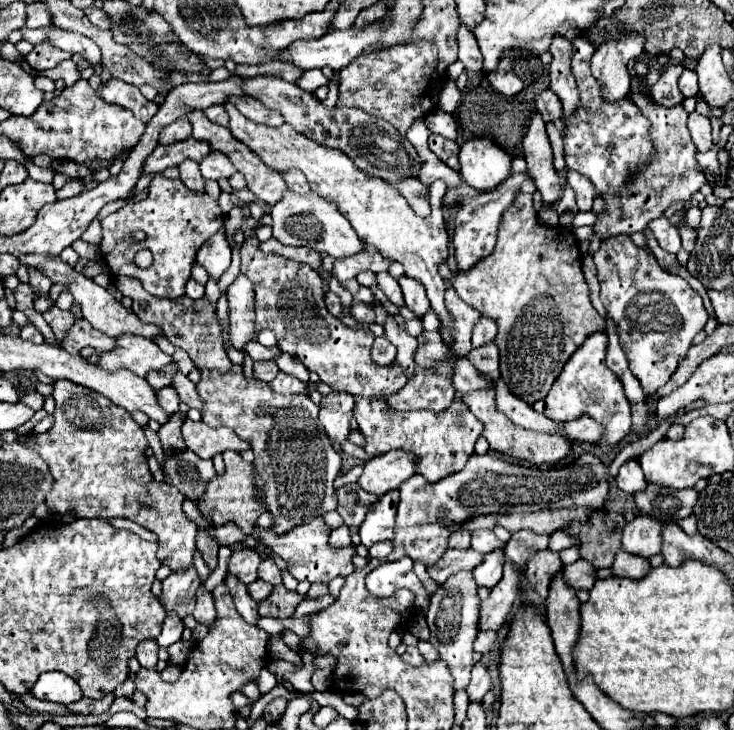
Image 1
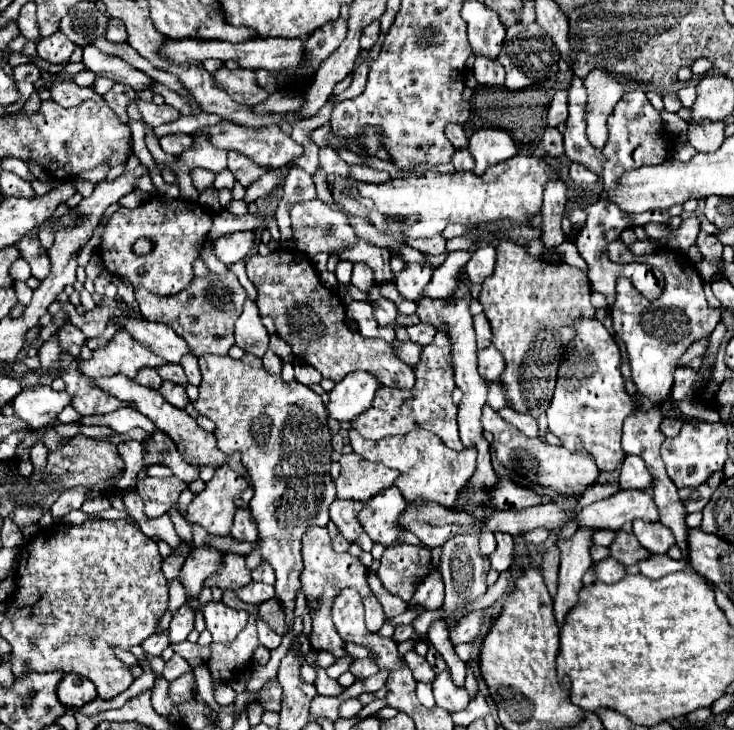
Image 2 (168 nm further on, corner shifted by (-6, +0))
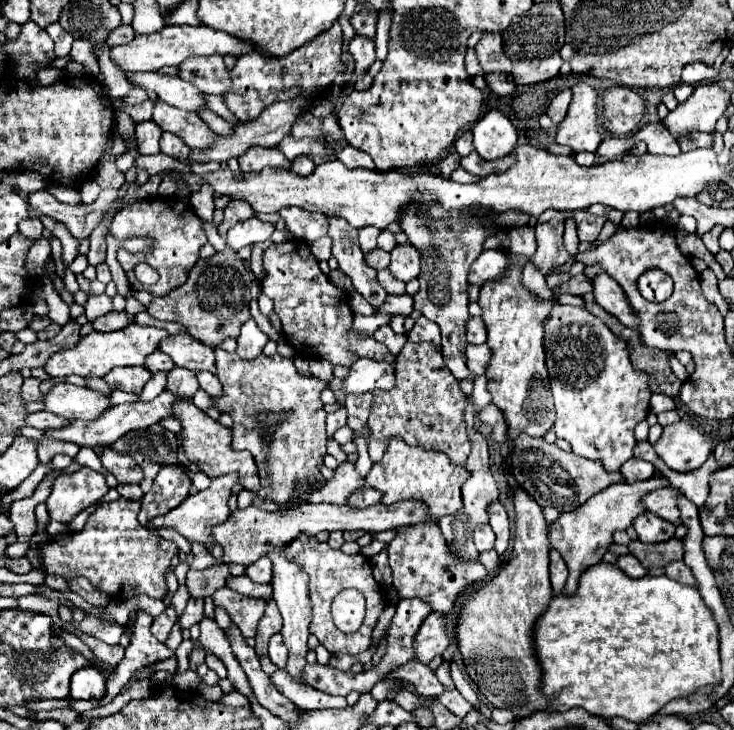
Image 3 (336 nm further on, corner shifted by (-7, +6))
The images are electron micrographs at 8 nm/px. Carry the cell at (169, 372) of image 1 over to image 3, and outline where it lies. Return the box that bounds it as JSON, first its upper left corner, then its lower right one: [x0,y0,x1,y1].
[103,366,151,394]

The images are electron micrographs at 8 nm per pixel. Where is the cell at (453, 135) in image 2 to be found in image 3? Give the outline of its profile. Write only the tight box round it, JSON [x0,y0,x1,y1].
[455,130,473,156]

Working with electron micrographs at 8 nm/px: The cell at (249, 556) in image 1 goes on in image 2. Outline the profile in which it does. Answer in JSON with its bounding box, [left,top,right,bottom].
[206,552,252,590]

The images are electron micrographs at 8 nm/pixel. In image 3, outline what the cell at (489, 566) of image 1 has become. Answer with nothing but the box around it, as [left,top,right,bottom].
[487,502,509,554]

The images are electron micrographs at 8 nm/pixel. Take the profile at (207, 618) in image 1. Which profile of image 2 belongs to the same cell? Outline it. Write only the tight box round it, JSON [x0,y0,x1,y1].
[202,602,248,642]

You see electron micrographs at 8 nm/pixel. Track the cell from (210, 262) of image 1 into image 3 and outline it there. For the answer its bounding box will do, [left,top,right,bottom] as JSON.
[227,216,275,250]

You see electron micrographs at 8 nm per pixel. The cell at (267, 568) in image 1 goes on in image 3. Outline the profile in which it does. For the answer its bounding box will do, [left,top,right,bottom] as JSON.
[245,558,271,584]

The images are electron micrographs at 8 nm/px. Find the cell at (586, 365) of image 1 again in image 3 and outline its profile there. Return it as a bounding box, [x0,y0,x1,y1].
[543,304,651,472]

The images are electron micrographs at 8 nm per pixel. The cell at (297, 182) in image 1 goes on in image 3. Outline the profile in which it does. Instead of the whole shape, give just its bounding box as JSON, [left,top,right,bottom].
[293,156,315,176]

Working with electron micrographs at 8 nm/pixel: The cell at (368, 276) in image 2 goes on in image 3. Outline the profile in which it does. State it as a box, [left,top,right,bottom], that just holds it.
[357,226,381,254]

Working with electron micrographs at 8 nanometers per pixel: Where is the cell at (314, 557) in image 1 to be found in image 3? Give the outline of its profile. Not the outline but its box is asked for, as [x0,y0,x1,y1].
[283,536,387,656]

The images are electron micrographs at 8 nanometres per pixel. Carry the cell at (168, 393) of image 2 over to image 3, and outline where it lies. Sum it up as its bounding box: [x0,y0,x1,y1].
[167,366,199,398]

